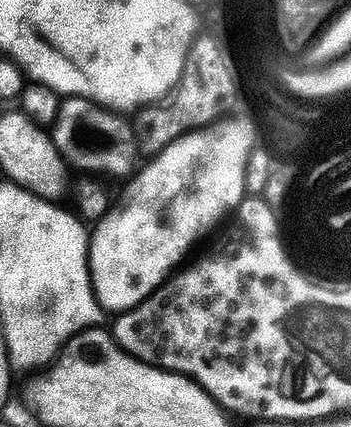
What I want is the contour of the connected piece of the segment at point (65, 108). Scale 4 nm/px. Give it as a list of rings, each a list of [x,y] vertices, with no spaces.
[[[67,97],[60,102],[53,138],[64,161],[72,168],[80,167],[81,170],[92,171],[95,175],[112,175],[115,179],[130,180],[140,166],[141,139],[132,120],[130,123],[127,119],[130,118],[108,111],[87,99]]]

